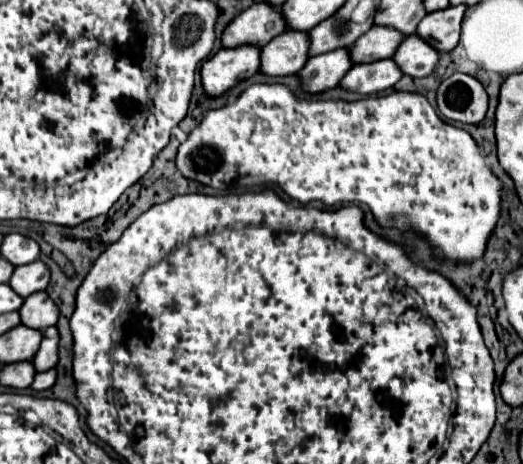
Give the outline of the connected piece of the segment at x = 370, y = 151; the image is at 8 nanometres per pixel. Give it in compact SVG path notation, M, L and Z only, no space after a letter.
M255 83L245 89L235 103L205 115L187 141L179 145L175 165L185 179L215 189L227 189L239 179L245 179L239 181L243 187L277 183L299 203L317 199L325 205L339 201L363 203L383 227L415 229L427 237L437 257L451 261L473 261L483 255L501 207L501 185L485 165L471 135L441 121L429 101L419 93L395 91L355 103L299 101L285 85Z

